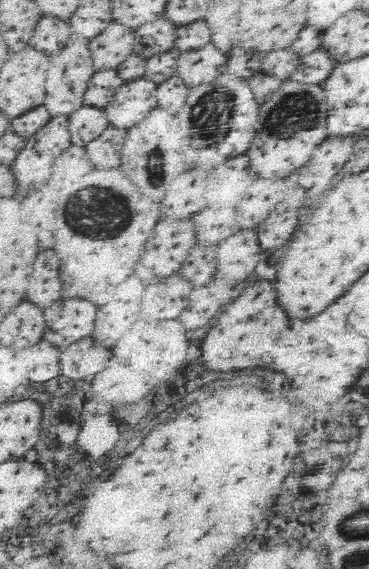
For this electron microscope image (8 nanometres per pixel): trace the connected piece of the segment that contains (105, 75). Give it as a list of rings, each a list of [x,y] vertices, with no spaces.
[[[107,69],[95,72],[91,85],[88,85],[86,105],[104,109],[125,84],[117,70]]]

